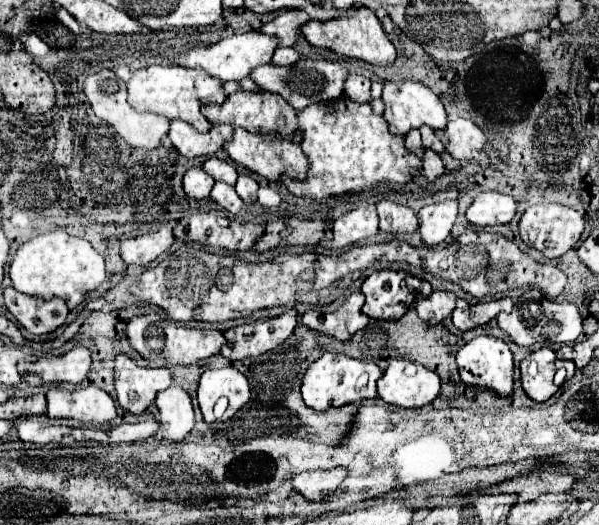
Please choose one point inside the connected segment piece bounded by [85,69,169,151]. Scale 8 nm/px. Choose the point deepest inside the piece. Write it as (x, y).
(107, 94)

